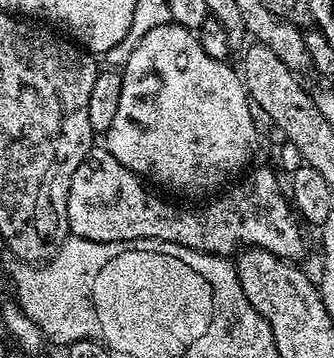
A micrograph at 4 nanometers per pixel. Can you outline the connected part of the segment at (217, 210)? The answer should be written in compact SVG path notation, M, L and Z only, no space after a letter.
M94 147L84 156L82 163L78 163L78 171L74 171L72 176L68 196L68 228L71 236L102 243L154 239L166 243L178 243L182 247L199 253L212 253L215 257L228 257L235 254L241 247L247 247L270 251L275 257L295 262L300 259L296 257L304 253L304 237L300 234L302 225L290 208L290 201L285 190L284 193L280 190L279 179L281 178L275 172L273 173L268 169L256 169L253 173L245 172L231 186L233 189L225 197L213 196L211 198L213 201L209 205L200 205L197 209L175 209L170 202L147 193L144 190L145 182L126 167L122 167L122 163L118 163L118 159L110 155L107 147Z

